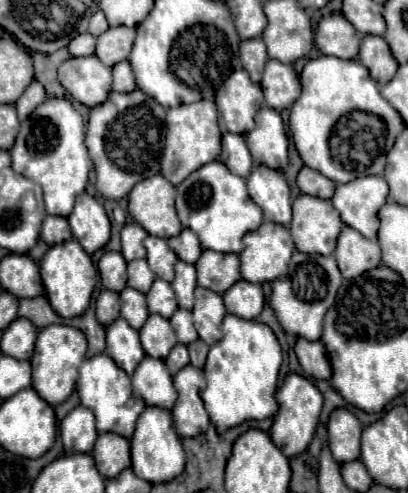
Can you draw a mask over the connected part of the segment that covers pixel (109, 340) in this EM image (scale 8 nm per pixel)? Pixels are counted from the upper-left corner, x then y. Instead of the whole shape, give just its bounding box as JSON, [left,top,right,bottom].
[106,317,146,375]

